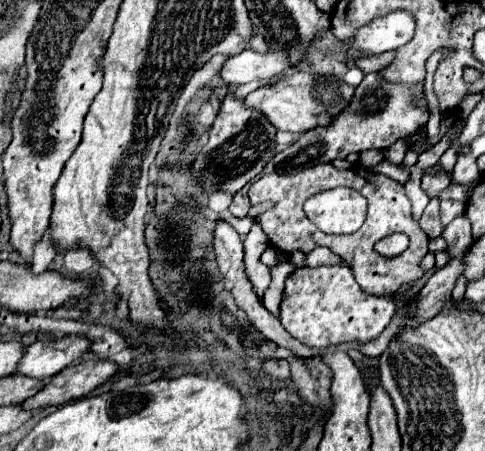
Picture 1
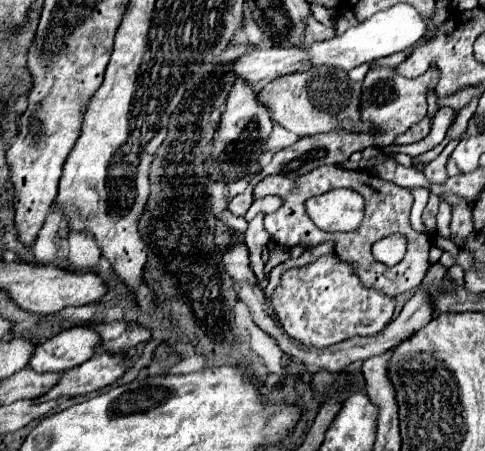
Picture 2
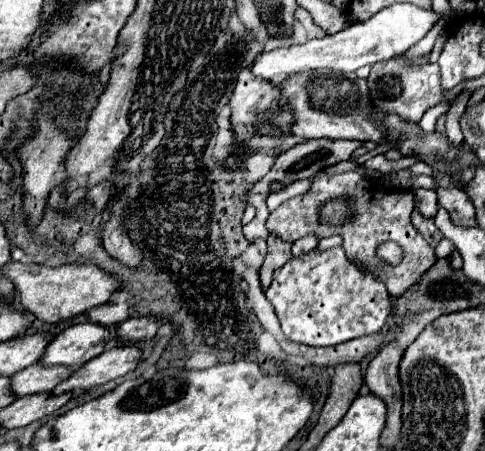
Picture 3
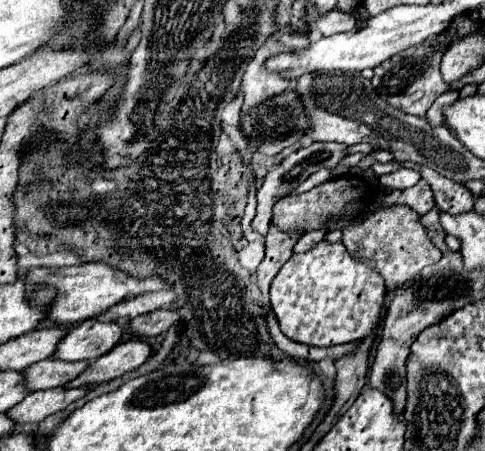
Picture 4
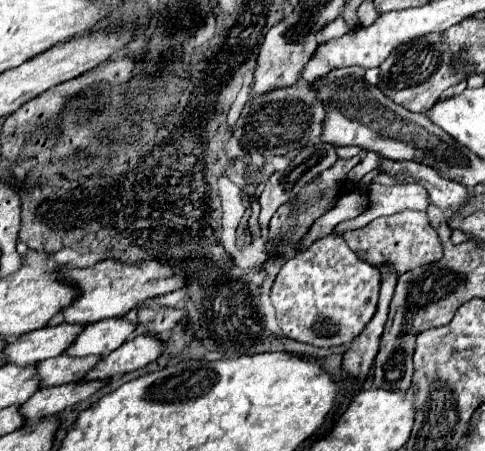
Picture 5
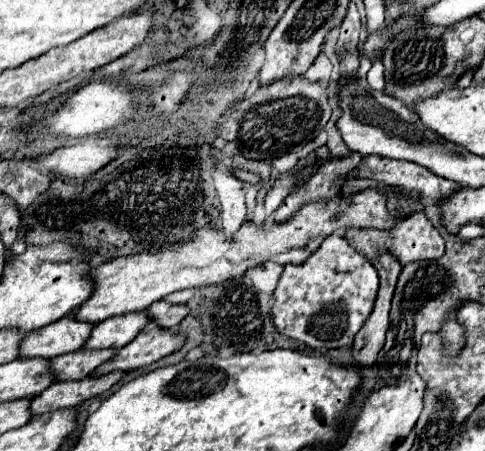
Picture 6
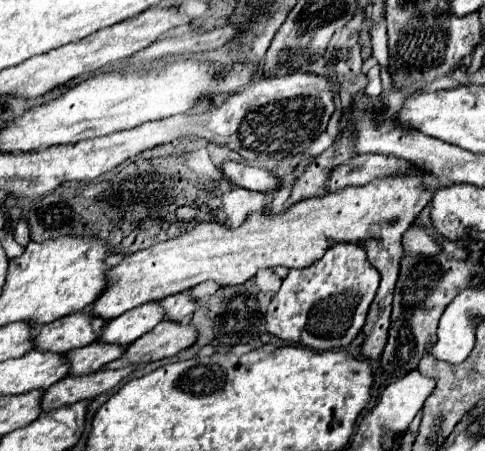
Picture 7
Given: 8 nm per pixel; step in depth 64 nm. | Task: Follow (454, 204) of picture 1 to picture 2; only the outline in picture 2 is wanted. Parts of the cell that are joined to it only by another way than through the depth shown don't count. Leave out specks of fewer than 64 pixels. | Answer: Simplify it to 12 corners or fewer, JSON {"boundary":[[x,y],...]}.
{"boundary":[[440,202],[438,234],[450,238],[452,206]]}

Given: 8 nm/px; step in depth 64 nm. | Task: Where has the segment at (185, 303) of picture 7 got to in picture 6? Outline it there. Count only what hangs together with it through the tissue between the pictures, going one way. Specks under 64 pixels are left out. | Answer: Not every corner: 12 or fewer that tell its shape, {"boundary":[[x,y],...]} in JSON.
{"boundary":[[160,300],[148,306],[156,326],[172,330],[188,314],[184,304]]}

